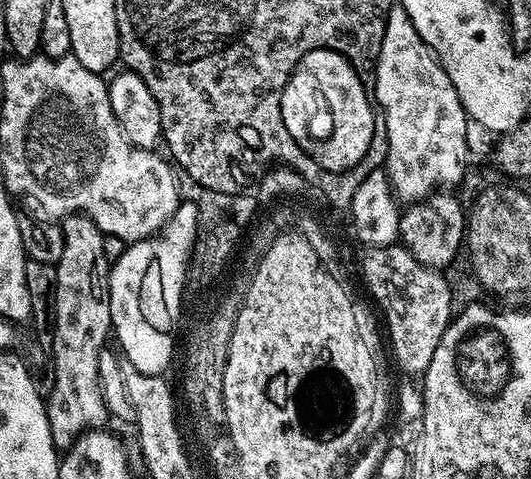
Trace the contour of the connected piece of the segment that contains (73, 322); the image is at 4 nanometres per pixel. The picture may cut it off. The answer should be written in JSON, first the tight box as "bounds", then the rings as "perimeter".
{"bounds":[46,214,113,450],"perimeter":[[[71,214],[62,219],[65,249],[61,260],[55,263],[57,288],[53,303],[53,344],[49,348],[55,365],[55,379],[51,382],[51,395],[46,395],[49,432],[55,449],[66,450],[83,434],[106,427],[107,398],[103,395],[103,378],[99,375],[99,357],[103,345],[112,337],[111,280],[113,266],[107,263],[105,236],[84,214]]]}

